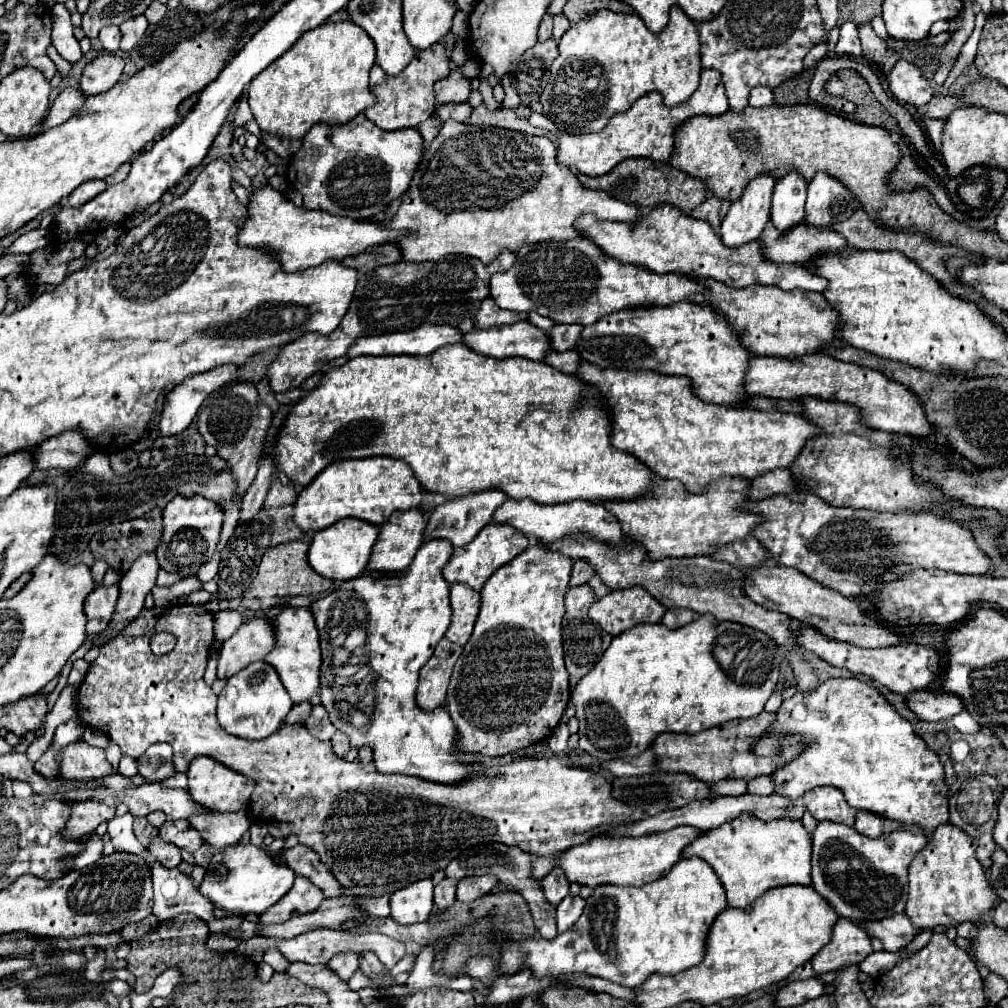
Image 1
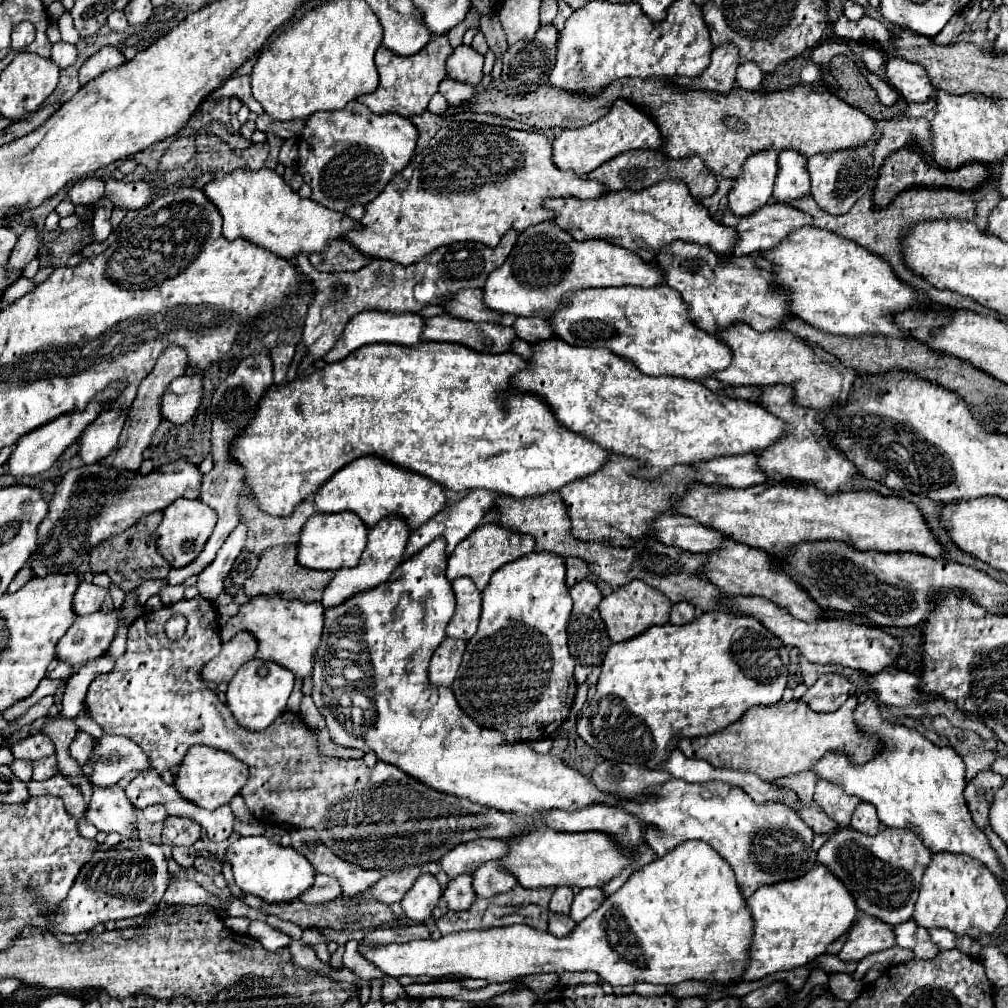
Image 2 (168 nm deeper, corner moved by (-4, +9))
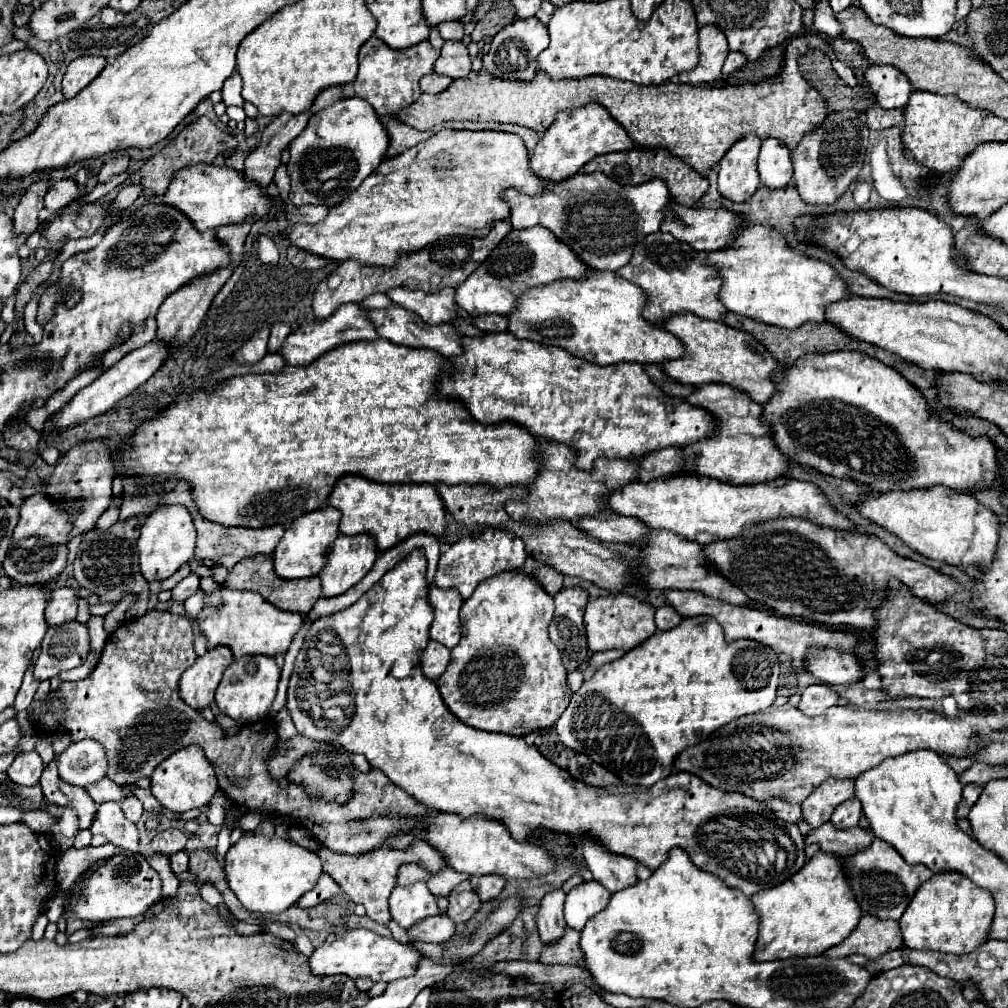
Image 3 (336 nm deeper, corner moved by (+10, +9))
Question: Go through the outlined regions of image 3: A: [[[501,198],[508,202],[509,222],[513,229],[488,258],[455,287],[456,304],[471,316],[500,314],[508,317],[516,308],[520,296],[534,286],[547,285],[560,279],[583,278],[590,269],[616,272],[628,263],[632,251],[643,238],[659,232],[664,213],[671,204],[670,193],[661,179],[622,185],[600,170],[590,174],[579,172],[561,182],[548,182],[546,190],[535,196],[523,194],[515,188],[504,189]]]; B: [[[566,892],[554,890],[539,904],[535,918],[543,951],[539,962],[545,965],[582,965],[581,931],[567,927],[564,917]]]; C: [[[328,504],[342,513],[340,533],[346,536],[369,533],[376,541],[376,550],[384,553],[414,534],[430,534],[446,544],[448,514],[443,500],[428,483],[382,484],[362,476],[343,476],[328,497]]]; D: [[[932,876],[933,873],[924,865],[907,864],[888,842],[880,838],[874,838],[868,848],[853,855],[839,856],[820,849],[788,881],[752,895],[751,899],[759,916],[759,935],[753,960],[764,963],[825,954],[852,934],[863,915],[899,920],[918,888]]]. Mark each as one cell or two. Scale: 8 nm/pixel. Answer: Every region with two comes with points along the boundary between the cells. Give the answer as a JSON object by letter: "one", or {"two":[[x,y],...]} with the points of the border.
{"A":{"two":[[513,229],[523,229],[536,224],[546,227],[591,268]]},"B":{"two":[[566,926],[559,938],[543,945]]},"C":"one","D":{"two":[[842,856],[845,876],[863,914]]}}

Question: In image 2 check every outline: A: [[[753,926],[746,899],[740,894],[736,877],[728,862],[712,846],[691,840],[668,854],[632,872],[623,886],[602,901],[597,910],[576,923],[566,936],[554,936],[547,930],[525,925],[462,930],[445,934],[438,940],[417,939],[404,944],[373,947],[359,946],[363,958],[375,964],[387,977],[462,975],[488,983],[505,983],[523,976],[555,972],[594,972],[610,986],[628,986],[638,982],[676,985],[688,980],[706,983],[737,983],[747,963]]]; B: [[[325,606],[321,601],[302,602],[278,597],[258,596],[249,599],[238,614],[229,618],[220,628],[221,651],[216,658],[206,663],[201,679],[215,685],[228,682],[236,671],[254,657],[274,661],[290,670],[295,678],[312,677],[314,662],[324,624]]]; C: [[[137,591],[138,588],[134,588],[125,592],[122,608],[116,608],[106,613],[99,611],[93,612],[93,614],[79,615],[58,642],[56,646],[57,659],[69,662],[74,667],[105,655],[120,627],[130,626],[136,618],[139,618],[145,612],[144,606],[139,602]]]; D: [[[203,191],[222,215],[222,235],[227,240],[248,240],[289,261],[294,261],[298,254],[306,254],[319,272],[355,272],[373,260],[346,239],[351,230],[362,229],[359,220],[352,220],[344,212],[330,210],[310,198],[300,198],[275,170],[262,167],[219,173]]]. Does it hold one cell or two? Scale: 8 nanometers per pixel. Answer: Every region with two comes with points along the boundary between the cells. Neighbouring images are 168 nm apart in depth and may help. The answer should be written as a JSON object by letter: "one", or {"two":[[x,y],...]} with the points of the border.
{"A":"one","B":{"two":[[223,642],[239,630],[246,630],[257,642],[256,656]]},"C":"one","D":{"two":[[345,237],[342,236],[336,239],[321,252],[311,253],[308,256]]}}

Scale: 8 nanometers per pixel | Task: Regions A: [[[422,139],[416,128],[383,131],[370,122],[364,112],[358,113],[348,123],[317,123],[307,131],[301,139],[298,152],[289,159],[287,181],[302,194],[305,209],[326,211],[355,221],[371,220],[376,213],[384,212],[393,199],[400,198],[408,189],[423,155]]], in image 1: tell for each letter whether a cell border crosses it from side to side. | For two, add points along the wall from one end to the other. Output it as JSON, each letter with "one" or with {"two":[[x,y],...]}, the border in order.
{"A":"one"}

